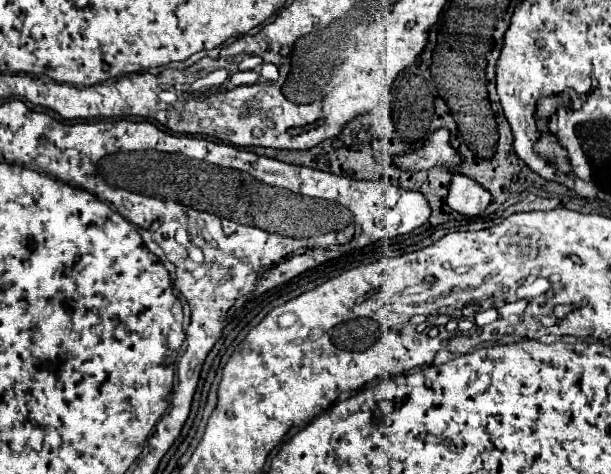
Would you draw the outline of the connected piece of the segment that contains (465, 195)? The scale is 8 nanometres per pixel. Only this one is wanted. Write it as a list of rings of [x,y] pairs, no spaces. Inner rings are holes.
[[[456,174],[452,178],[452,184],[450,184],[450,192],[448,192],[448,206],[464,216],[478,216],[488,204],[490,204],[492,196],[488,190],[480,188],[478,182],[462,176],[462,174]]]

